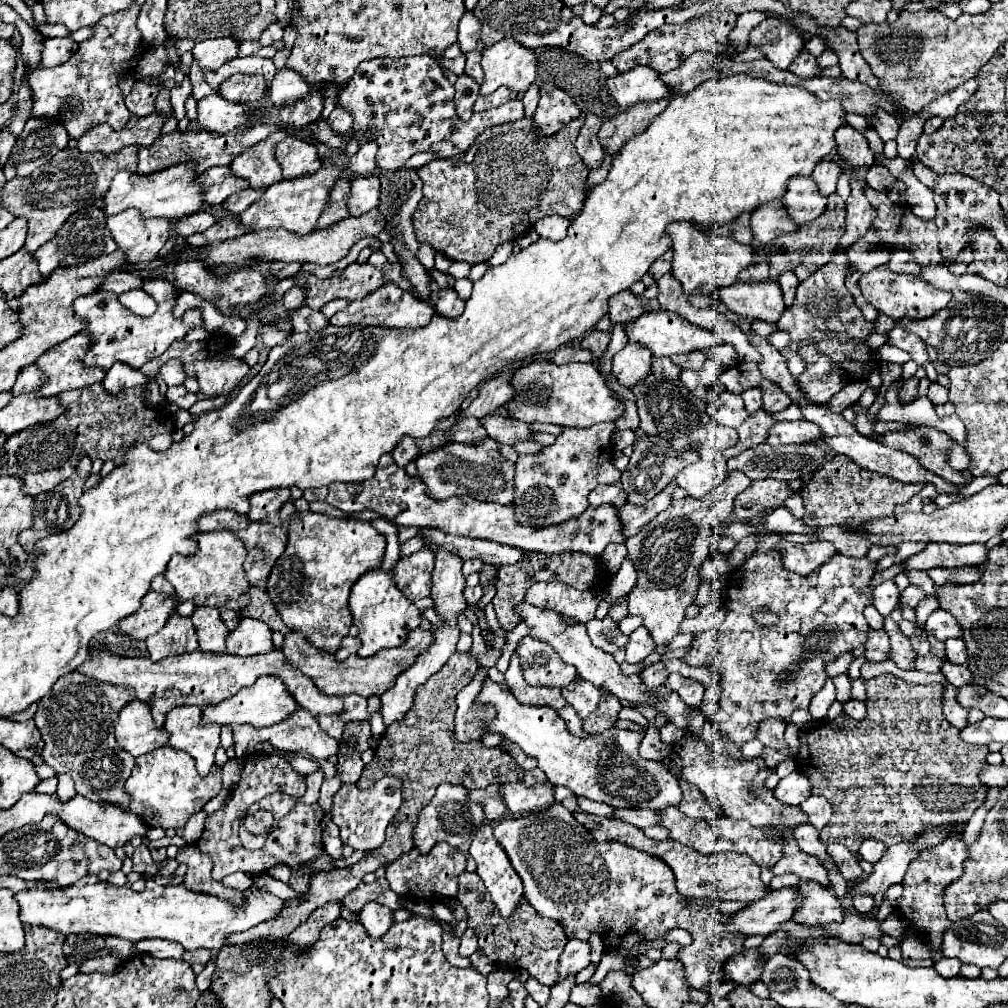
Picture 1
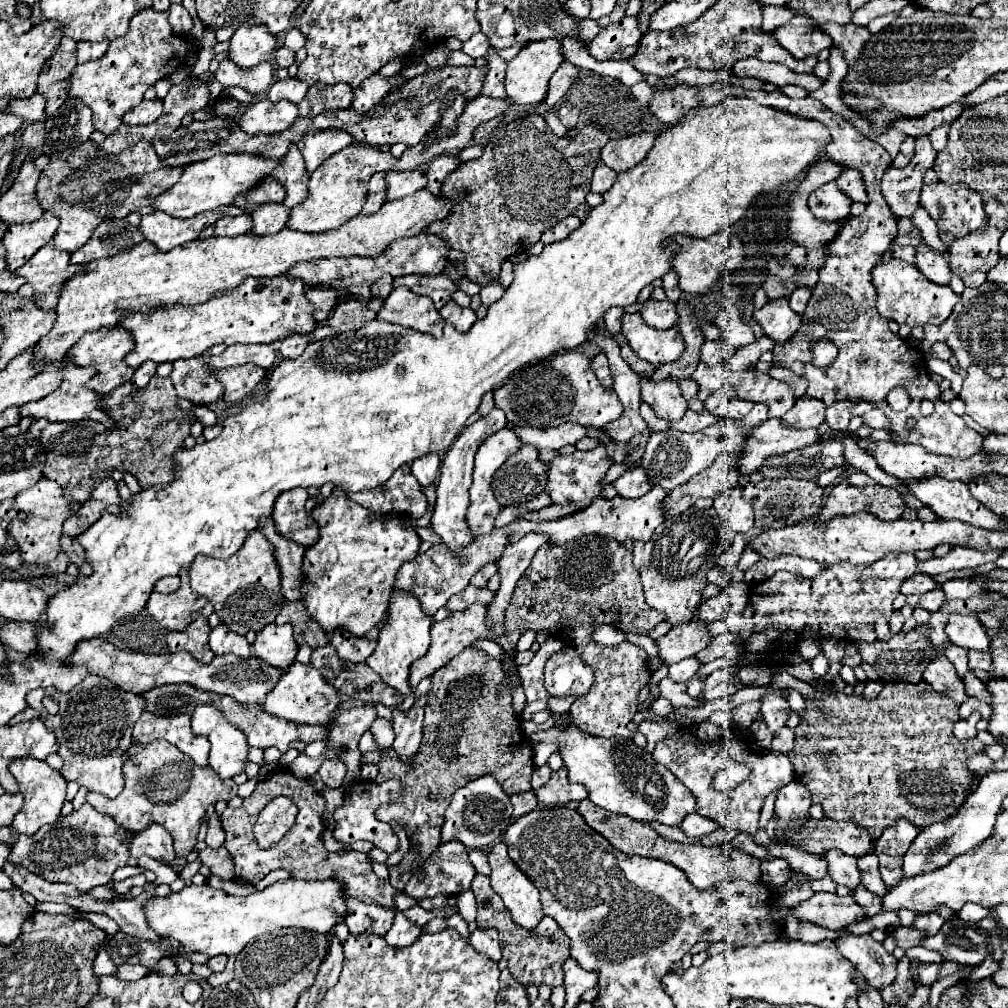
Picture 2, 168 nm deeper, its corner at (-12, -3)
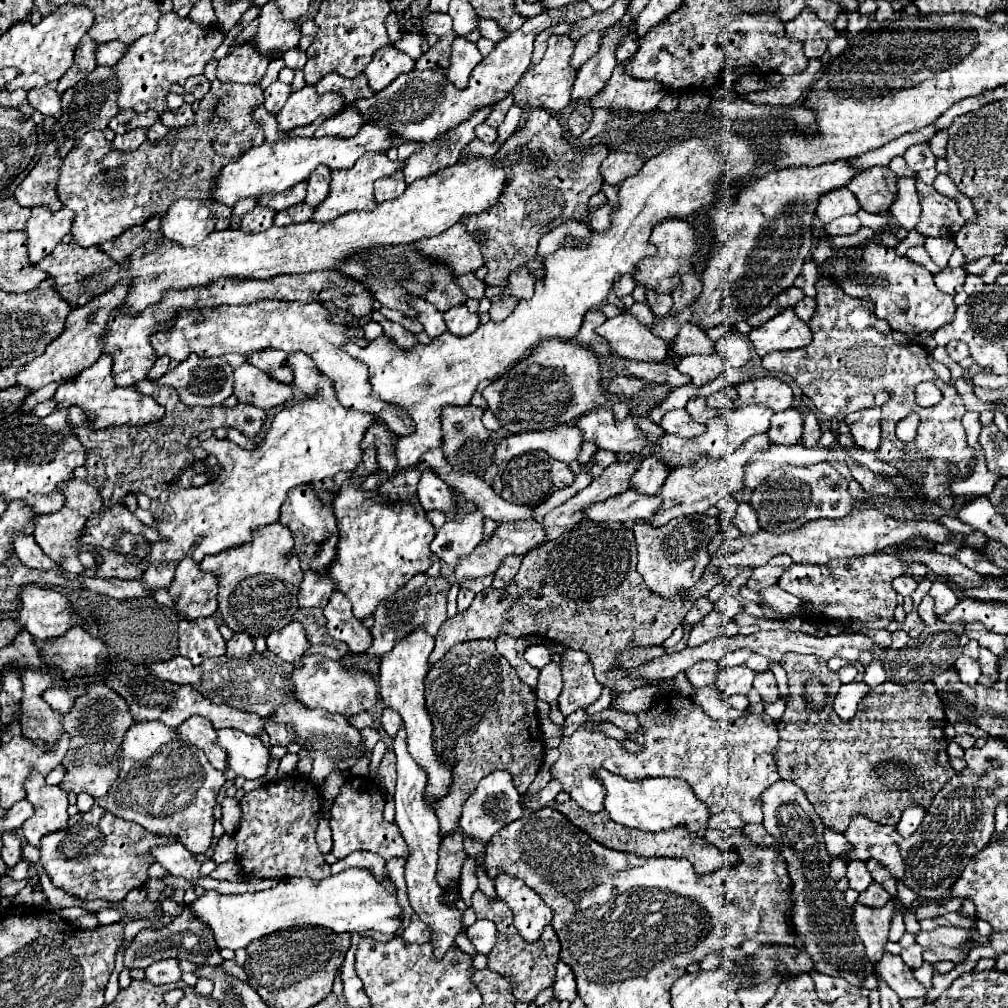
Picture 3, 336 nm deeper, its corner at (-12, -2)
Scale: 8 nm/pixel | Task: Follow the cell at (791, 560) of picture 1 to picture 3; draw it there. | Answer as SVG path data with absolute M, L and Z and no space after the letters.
M764 564L764 566L760 566L760 568L754 568L754 572L752 572L752 576L748 578L746 586L748 586L750 590L764 590L764 588L776 584L778 578L782 576L782 572L784 572L784 566Z

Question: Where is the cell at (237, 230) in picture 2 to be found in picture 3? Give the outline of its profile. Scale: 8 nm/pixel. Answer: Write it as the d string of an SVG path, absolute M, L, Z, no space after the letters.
M256 206L254 210L250 210L246 216L242 218L232 218L230 228L242 228L246 232L264 232L274 224L274 216L276 212L272 212L272 208L260 208Z

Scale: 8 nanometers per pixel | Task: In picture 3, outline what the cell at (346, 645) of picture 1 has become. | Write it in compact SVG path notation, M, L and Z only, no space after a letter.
M336 590L332 592L330 602L324 608L324 616L328 620L328 634L336 640L346 642L354 654L362 654L372 644L370 630L364 628L364 624L356 620L356 616L352 616L352 608L344 594Z

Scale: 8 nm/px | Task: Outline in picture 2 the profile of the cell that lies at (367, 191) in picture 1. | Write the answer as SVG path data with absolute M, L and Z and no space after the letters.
M388 171L386 173L386 201L402 199L426 185L422 171Z

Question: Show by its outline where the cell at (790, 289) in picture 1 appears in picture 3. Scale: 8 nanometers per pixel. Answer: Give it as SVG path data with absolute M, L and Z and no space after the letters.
M802 298L802 300L794 306L794 310L796 310L796 316L798 316L800 320L808 322L808 320L812 320L812 312L816 310L816 300L812 300L812 298Z

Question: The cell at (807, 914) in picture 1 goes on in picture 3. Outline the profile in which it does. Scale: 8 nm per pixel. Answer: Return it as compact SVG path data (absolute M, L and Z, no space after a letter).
M884 952L882 962L876 964L876 974L900 996L900 998L924 998L926 988L914 978L912 968L908 968L900 956Z

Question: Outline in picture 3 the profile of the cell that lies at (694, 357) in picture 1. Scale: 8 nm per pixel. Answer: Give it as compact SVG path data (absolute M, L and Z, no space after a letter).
M728 332L716 344L726 366L744 366L750 360L750 342L738 332Z

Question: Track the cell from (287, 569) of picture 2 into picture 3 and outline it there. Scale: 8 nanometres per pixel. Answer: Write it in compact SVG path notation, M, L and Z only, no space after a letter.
M304 572L304 580L300 584L300 594L298 594L298 604L300 608L324 608L328 604L328 598L332 594L334 586L332 580L326 576L320 576L316 572Z

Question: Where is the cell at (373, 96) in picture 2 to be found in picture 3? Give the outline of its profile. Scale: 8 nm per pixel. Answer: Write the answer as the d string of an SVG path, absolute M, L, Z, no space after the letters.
M388 44L388 48L380 48L380 52L376 52L376 56L372 58L372 62L366 68L370 88L374 92L386 88L400 74L412 72L414 64L416 64L416 60L410 58L408 54L396 50L394 44Z

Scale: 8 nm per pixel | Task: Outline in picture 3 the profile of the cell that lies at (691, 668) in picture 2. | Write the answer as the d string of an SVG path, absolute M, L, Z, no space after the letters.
M698 662L686 672L688 672L688 680L692 682L694 688L702 688L702 686L716 688L716 676L720 672L720 666L718 666L718 662Z

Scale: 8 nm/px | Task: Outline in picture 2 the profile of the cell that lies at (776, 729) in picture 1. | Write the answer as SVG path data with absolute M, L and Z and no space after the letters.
M772 691L772 693L766 693L762 697L760 713L764 715L768 731L776 733L782 727L786 727L786 721L788 721L788 715L790 715L790 705L778 691Z

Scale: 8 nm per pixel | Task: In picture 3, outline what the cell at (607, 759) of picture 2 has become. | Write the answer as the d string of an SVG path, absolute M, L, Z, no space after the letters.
M600 770L598 776L604 782L604 788L608 792L604 804L614 822L628 826L628 828L636 828L636 830L646 830L646 832L658 832L658 830L684 826L692 836L704 836L710 812L694 796L692 788L684 780L646 778L642 782L630 782L626 778L610 774L606 770Z

